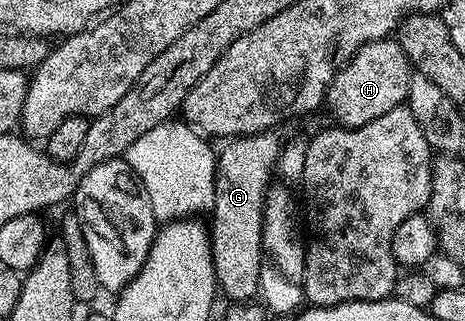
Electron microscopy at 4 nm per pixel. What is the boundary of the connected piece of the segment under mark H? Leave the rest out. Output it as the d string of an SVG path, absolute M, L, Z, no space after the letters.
M386 38L376 40L370 44L363 45L358 52L344 61L345 69L338 71L329 84L327 93L327 108L333 111L333 116L338 125L342 128L358 128L367 122L375 122L387 110L395 110L402 107L409 98L409 77L411 75L411 65L405 52L401 49L396 39Z

